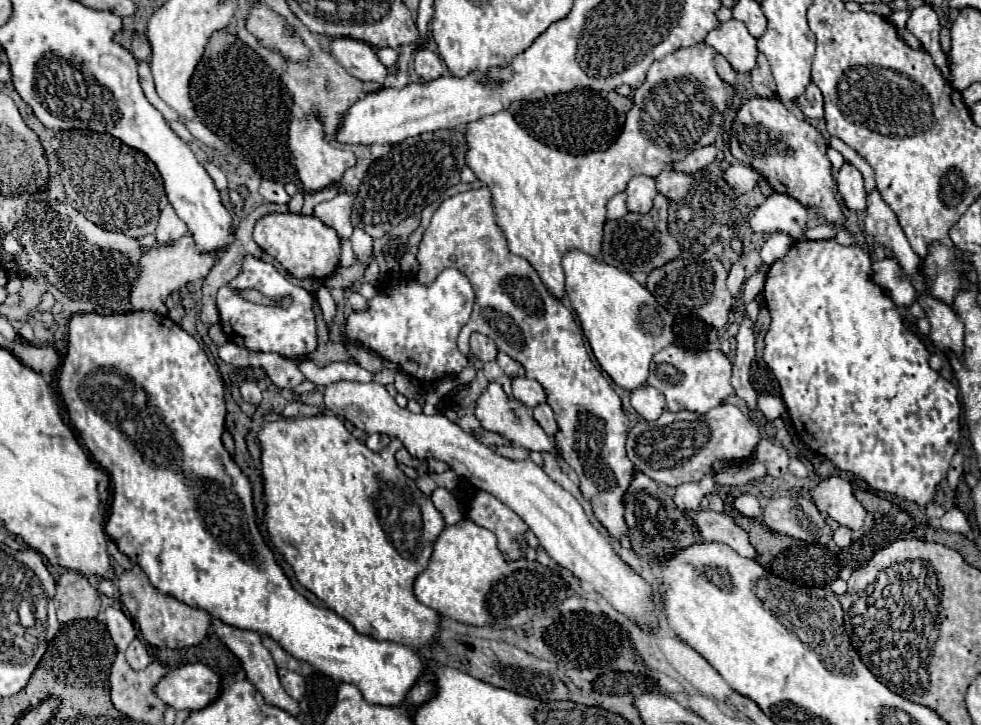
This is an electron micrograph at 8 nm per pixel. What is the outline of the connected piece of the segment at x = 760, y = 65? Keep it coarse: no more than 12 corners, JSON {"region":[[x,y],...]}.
{"region":[[758,53],[752,89],[760,97],[776,97],[770,65]]}

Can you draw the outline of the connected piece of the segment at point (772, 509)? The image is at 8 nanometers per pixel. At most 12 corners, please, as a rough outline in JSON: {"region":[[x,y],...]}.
{"region":[[772,497],[764,523],[828,545],[832,529],[806,497]]}

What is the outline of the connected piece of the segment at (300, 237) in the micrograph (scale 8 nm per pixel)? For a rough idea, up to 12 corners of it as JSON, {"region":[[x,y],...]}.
{"region":[[264,215],[254,241],[298,279],[330,277],[340,237],[318,217]]}

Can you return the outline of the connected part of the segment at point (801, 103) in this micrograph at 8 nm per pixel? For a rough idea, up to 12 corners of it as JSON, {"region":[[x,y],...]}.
{"region":[[810,83],[804,95],[798,97],[808,119],[824,115],[822,93]]}

